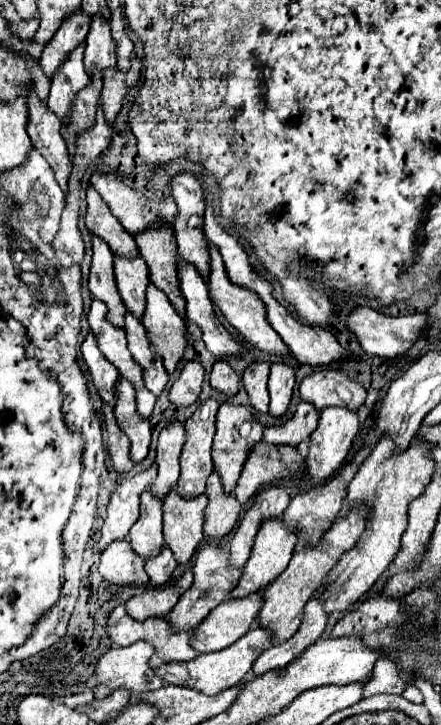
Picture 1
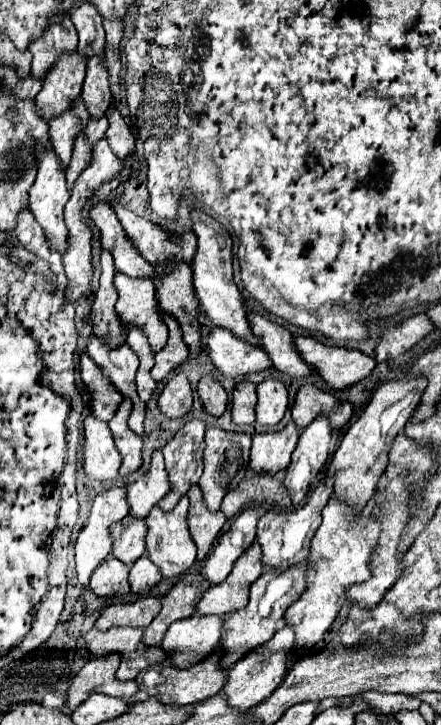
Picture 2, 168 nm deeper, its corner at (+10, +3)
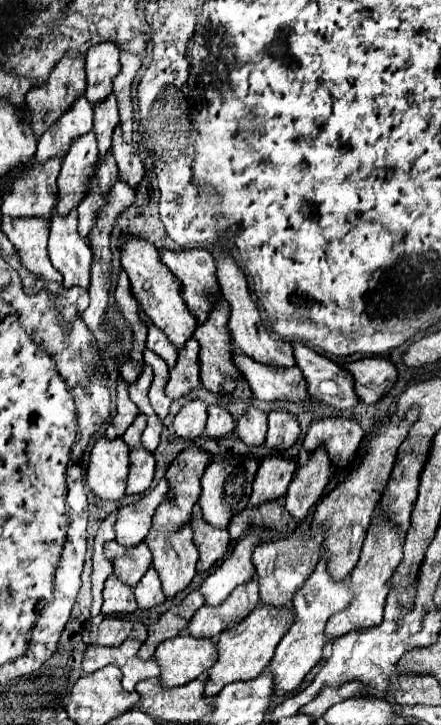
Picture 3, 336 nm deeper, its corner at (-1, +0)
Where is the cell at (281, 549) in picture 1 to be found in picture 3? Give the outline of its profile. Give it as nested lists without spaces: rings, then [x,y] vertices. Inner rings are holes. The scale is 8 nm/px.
[[[254,575],[252,581],[242,583],[236,587],[224,603],[218,607],[204,605],[198,609],[198,613],[192,617],[188,631],[194,637],[216,637],[224,629],[230,629],[238,625],[244,617],[250,615],[250,611],[260,603],[260,593],[258,593],[258,577]]]

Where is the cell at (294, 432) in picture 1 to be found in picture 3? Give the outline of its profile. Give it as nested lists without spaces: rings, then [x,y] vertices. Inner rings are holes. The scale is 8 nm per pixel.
[[[266,455],[260,461],[260,469],[256,473],[250,505],[260,505],[264,501],[278,499],[286,493],[294,473],[298,469],[298,461],[284,455]]]

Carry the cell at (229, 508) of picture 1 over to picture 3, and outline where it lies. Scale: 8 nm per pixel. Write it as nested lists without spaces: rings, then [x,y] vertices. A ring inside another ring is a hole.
[[[198,503],[194,505],[194,511],[192,511],[192,529],[194,529],[196,547],[200,551],[198,571],[208,571],[228,551],[230,535],[228,535],[226,529],[220,529],[220,527],[214,527],[214,525],[206,523]]]

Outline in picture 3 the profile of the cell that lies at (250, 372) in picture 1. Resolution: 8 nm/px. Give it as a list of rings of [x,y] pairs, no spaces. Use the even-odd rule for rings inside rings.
[[[250,407],[246,415],[238,419],[238,437],[246,445],[262,445],[266,437],[266,413],[258,407]]]

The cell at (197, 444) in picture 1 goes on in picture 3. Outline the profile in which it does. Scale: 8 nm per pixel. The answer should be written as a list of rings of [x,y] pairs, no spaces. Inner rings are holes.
[[[188,447],[184,449],[168,467],[166,471],[166,479],[170,481],[170,495],[168,495],[168,501],[164,501],[158,509],[156,509],[156,517],[154,517],[154,527],[160,529],[160,531],[172,531],[172,529],[178,529],[184,521],[190,521],[190,515],[192,515],[192,507],[194,503],[198,501],[200,497],[200,479],[204,475],[204,469],[208,467],[208,461],[210,461],[210,455],[200,449],[200,447]]]

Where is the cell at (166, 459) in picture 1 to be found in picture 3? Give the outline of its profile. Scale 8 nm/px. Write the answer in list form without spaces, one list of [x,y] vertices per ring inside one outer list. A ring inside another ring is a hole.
[[[164,479],[154,489],[144,493],[134,505],[120,507],[116,521],[116,541],[126,547],[134,547],[140,541],[144,541],[152,527],[154,511],[162,501],[168,499],[168,493],[170,483]]]

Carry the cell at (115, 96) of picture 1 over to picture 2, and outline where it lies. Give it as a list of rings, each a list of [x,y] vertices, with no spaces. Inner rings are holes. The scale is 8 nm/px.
[[[109,110],[109,130],[105,136],[111,150],[119,156],[119,160],[125,160],[135,152],[135,138],[129,132],[129,126],[121,118],[119,110]]]

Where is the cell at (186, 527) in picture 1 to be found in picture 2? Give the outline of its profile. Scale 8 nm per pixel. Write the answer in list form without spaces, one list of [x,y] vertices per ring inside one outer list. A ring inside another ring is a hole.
[[[183,496],[171,512],[153,508],[151,514],[145,518],[145,522],[147,522],[147,538],[145,538],[147,556],[159,568],[163,578],[175,578],[175,576],[183,574],[185,570],[189,570],[195,562],[197,548],[187,530],[187,506],[189,506],[189,500],[187,500],[187,496]]]

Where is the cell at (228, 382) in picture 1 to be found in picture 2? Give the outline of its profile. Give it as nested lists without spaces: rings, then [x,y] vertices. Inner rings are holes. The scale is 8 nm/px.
[[[203,376],[199,386],[197,386],[197,394],[203,402],[203,410],[211,416],[221,416],[225,412],[225,406],[227,406],[227,394],[223,390],[223,386],[211,378],[211,376]]]

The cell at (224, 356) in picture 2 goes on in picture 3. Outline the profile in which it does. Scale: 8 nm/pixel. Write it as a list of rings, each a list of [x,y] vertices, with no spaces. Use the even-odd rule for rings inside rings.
[[[234,353],[232,361],[236,369],[242,373],[242,377],[248,381],[256,399],[262,401],[290,399],[296,403],[308,399],[308,393],[304,389],[304,377],[296,365],[278,369],[272,365],[258,363],[252,357],[246,357],[244,353]]]

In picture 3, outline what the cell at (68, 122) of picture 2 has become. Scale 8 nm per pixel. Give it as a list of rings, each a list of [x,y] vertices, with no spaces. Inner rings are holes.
[[[94,131],[84,133],[72,141],[58,175],[60,213],[68,213],[76,205],[80,205],[80,197],[84,197],[84,181],[88,181],[88,169],[92,169],[92,161],[96,161],[96,157],[98,143]]]

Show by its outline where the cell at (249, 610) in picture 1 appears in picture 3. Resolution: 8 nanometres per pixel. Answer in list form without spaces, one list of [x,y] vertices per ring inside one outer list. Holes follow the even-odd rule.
[[[182,633],[174,639],[164,641],[154,659],[158,661],[162,673],[160,681],[164,687],[178,687],[204,675],[218,659],[218,647],[212,639],[192,637]]]

